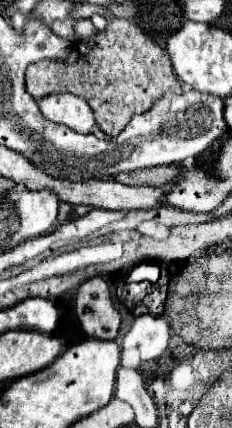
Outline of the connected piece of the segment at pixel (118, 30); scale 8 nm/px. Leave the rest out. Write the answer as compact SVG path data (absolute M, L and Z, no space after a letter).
M117 16L109 18L105 30L97 30L89 42L73 44L65 60L31 64L25 72L25 86L35 100L61 92L83 96L93 108L99 128L111 138L127 126L131 116L147 112L165 92L181 92L167 52L145 36L135 22Z

